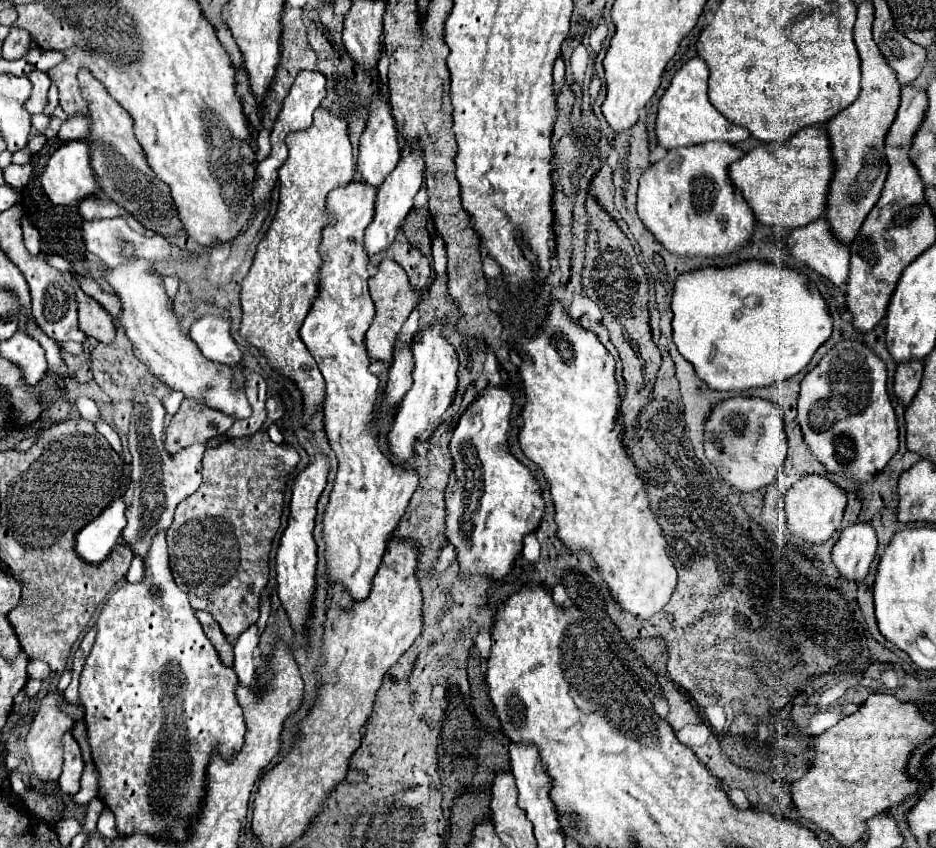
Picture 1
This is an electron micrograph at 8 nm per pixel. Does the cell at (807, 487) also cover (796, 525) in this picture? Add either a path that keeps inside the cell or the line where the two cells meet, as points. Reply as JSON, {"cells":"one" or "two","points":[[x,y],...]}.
{"cells":"one","points":[[807,509]]}

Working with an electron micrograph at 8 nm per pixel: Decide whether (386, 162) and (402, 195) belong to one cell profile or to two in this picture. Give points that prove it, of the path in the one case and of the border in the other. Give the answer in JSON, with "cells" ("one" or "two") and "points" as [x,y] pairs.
{"cells":"two","points":[[377,189],[380,188],[380,186],[382,186],[384,180],[396,169],[397,163],[400,161],[403,152]]}

